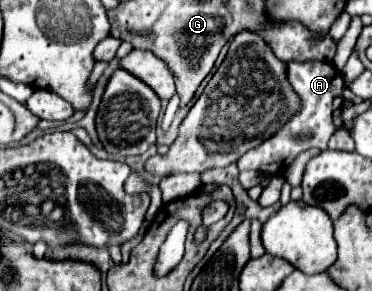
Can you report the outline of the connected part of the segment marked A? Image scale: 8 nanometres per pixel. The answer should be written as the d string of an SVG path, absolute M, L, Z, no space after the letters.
M289 61L289 83L293 89L299 93L303 101L303 109L271 139L261 143L259 147L247 151L239 161L239 171L259 171L263 175L283 175L285 169L293 163L293 159L307 149L319 149L325 151L331 135L335 129L343 125L341 121L341 87L343 87L343 77L341 73L325 61L305 61L305 63L295 63Z

